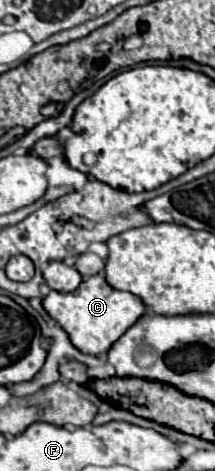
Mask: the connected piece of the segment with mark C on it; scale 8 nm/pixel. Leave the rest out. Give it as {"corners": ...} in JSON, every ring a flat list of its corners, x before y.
{"corners":[[103,275,85,277,81,285,71,293,51,291,47,297,43,297,43,307,51,319,55,319,57,325,67,333,69,341,81,353,89,355,107,353,109,345,113,345,113,341,117,341,117,337,121,337,147,311,137,295,113,289]]}

